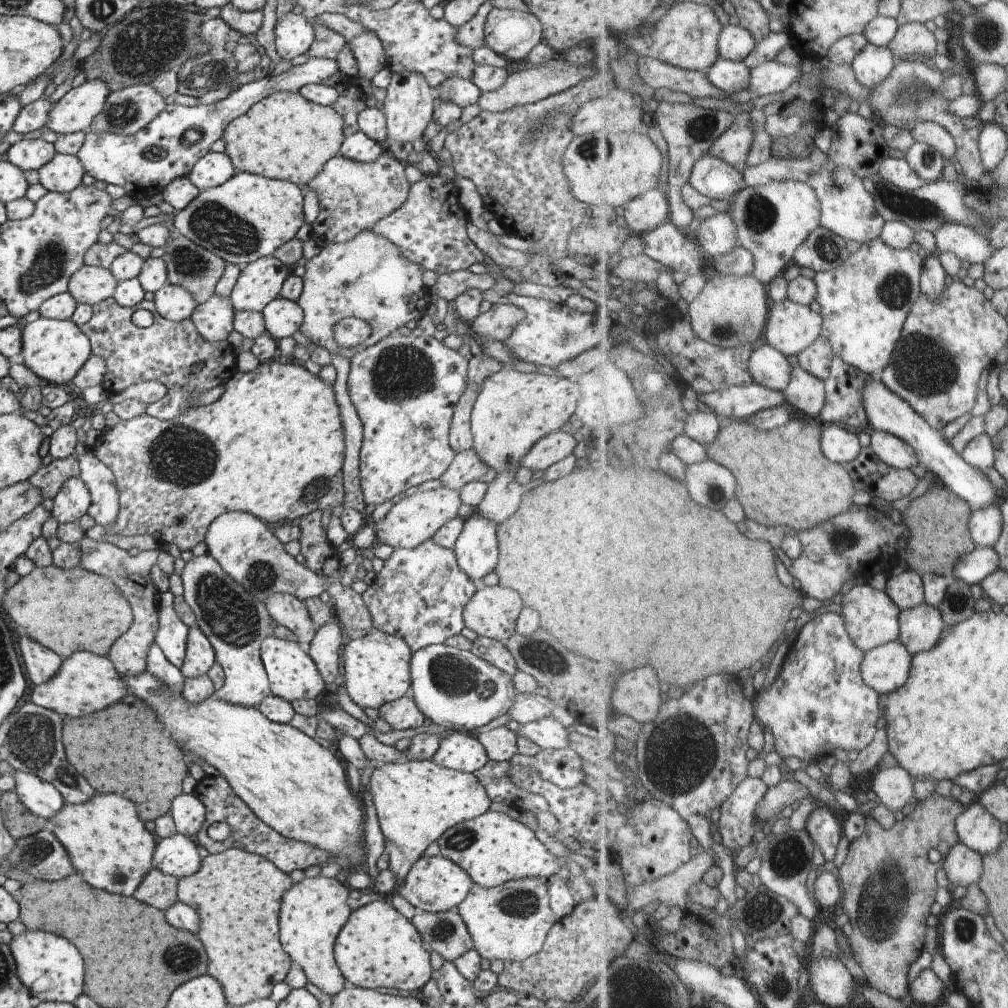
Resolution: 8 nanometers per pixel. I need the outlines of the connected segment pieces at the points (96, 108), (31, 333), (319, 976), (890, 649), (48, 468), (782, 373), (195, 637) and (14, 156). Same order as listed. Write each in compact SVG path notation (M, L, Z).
M86 80L64 94L51 110L47 126L57 135L87 131L100 114L111 88L104 80Z
M40 317L34 322L21 324L21 333L21 351L17 360L24 363L24 366L45 384L59 385L70 382L90 358L89 338L70 319L59 321Z
M305 878L283 894L279 912L279 939L284 952L304 971L308 981L331 996L344 988L345 978L336 964L334 945L352 912L346 903L350 891L336 878Z
M898 640L868 651L863 675L873 689L889 695L911 679L914 666L915 654Z
M72 454L63 459L46 459L28 481L41 490L44 499L53 499L65 480L78 477L79 473L76 454Z
M770 344L760 347L754 353L751 369L758 383L779 391L785 391L795 375L795 367L788 355Z
M197 627L189 628L181 673L188 678L204 675L214 663L215 652L206 635Z
M23 139L11 145L6 156L23 171L37 171L56 154L55 146L44 139Z

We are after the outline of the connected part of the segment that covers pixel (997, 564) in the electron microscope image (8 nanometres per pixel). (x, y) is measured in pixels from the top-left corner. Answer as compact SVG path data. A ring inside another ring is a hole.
M984 547L976 549L976 552L965 556L957 566L954 573L961 579L972 584L982 584L989 576L1003 568L1001 552L996 547Z

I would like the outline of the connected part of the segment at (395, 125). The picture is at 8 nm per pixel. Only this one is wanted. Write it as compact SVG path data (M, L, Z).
M407 70L393 73L382 108L389 134L388 143L393 141L412 143L416 138L423 137L426 126L433 120L435 94L420 73Z

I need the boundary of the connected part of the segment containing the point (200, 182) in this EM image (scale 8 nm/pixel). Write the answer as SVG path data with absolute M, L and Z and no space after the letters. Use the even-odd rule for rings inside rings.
M208 151L200 160L196 161L187 177L201 192L224 184L235 174L231 158L225 152Z

